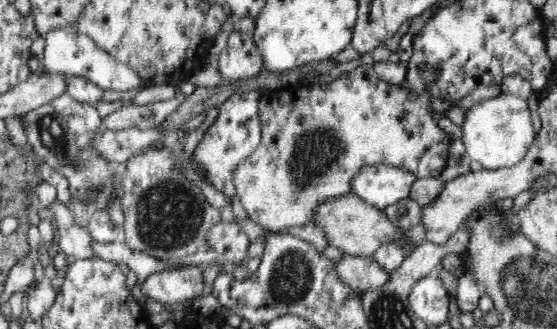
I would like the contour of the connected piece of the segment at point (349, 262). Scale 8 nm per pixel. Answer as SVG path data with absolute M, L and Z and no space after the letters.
M344 253L339 262L335 262L338 277L344 284L357 291L368 289L382 289L388 281L388 272L376 263L372 256L358 257Z

